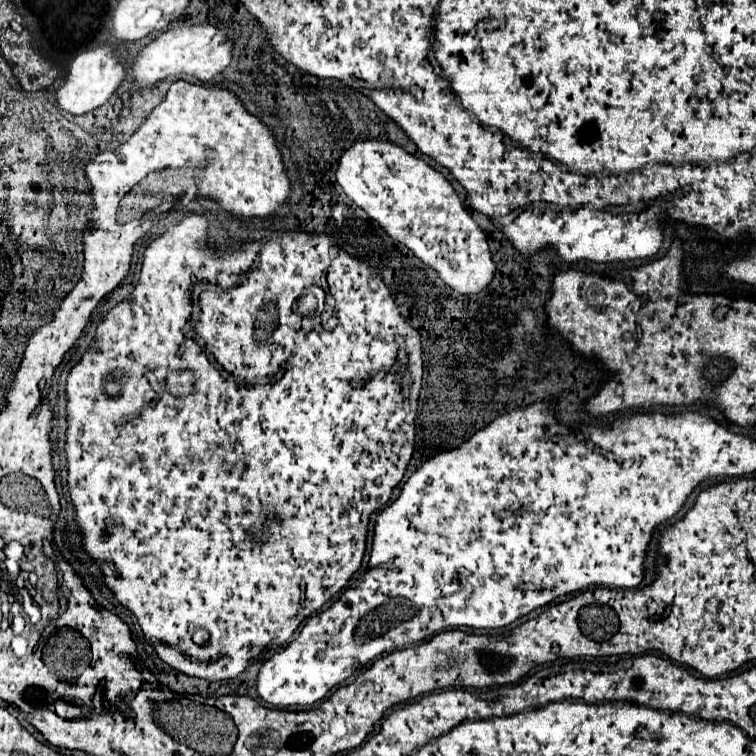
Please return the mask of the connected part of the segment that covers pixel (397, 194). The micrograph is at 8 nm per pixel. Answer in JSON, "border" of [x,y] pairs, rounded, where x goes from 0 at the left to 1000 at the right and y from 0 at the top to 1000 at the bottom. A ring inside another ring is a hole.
{"border":[[[495,184],[474,187],[450,208],[444,237],[452,245],[455,255],[474,274],[479,274],[495,292],[500,292],[516,313],[526,316],[540,329],[545,329],[550,340],[556,340],[566,353],[577,356],[582,369],[606,388],[614,390],[635,388],[651,372],[656,351],[651,345],[640,306],[611,274],[601,247],[585,234],[585,229],[561,216],[558,210],[542,205],[532,194],[513,187],[495,187]]]}

